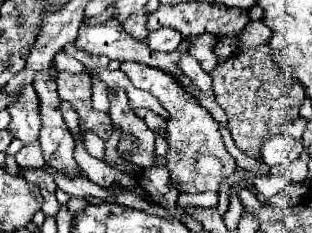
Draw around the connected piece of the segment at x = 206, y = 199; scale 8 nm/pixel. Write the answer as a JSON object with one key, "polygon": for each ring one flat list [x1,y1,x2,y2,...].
{"polygon":[[203,192,203,194,179,194,177,206,179,208,187,208,187,206,203,206,203,208,211,208,215,210,219,202,217,192]]}

